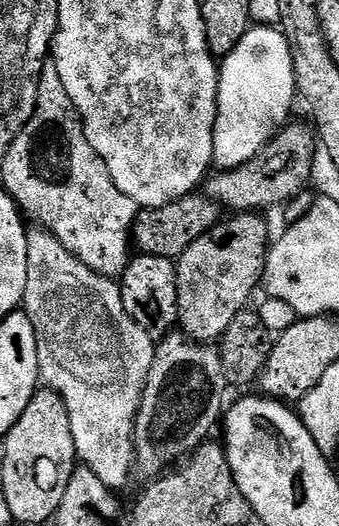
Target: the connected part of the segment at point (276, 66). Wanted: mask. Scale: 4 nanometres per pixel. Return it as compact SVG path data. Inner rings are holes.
M255 25L232 48L232 52L221 59L218 75L218 115L214 121L214 161L218 170L235 170L252 160L274 139L275 134L287 125L290 109L296 106L292 52L281 29Z

